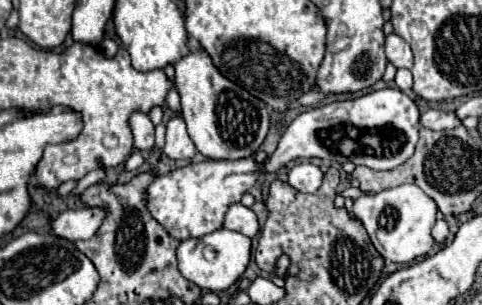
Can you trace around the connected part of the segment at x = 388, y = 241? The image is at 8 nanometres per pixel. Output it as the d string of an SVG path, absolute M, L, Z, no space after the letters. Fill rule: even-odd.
M401 184L399 188L391 188L373 196L359 196L353 202L353 214L363 222L373 246L385 260L409 264L425 256L435 244L431 228L435 224L437 204L415 184Z

